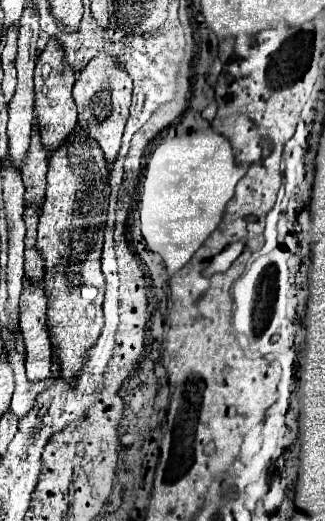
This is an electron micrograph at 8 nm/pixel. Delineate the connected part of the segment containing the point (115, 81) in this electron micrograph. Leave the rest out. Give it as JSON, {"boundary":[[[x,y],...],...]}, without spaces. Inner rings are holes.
{"boundary":[[[102,51],[98,53],[78,75],[74,83],[74,101],[78,107],[78,123],[88,135],[92,135],[104,151],[108,165],[116,159],[120,151],[122,131],[128,119],[130,109],[130,95],[132,95],[132,79],[124,69],[118,67],[116,57]]]}

